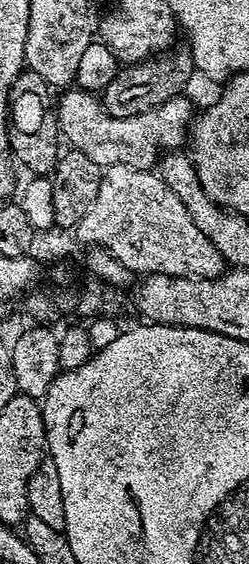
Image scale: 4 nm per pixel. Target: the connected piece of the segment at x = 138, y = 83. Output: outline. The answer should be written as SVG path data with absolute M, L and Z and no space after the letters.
M171 47L161 58L163 60L158 60L155 64L135 62L125 70L119 71L115 80L108 82L108 86L100 94L100 99L110 116L138 117L164 102L168 102L173 96L183 95L187 91L186 83L196 76L194 59L189 47Z

